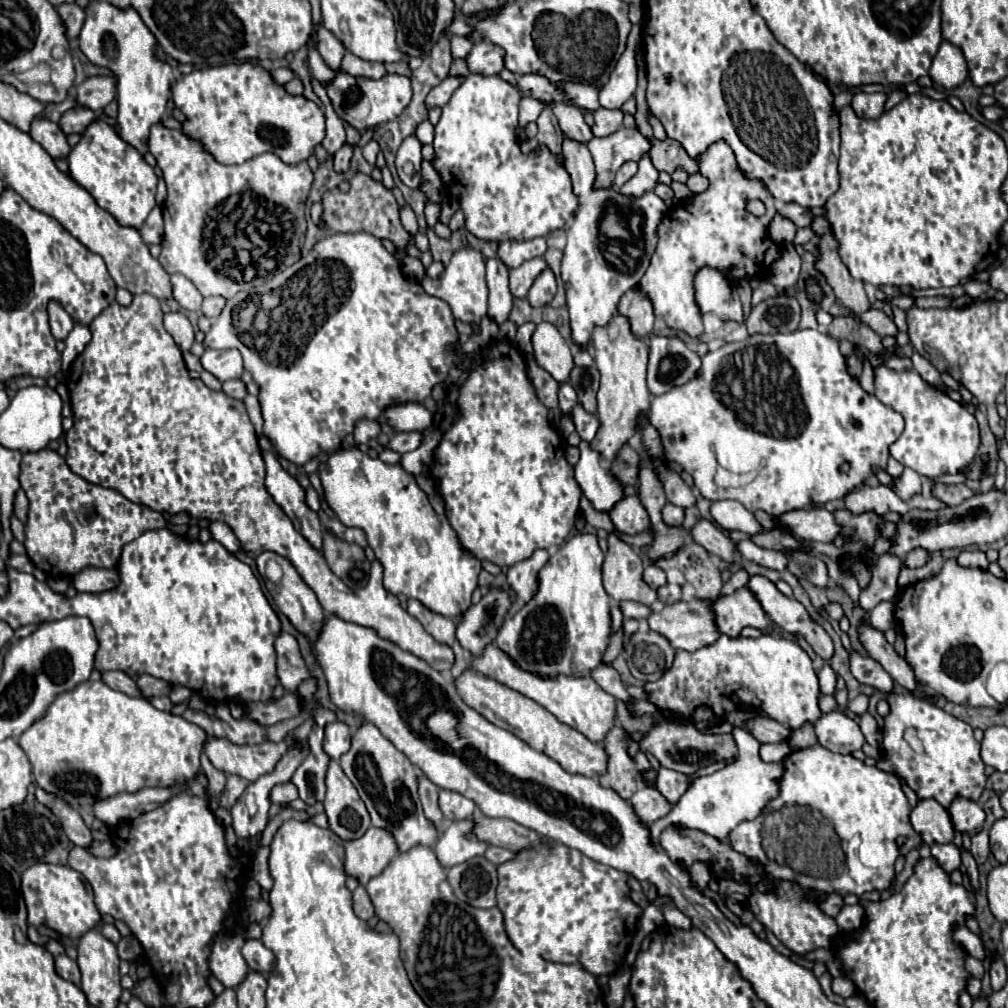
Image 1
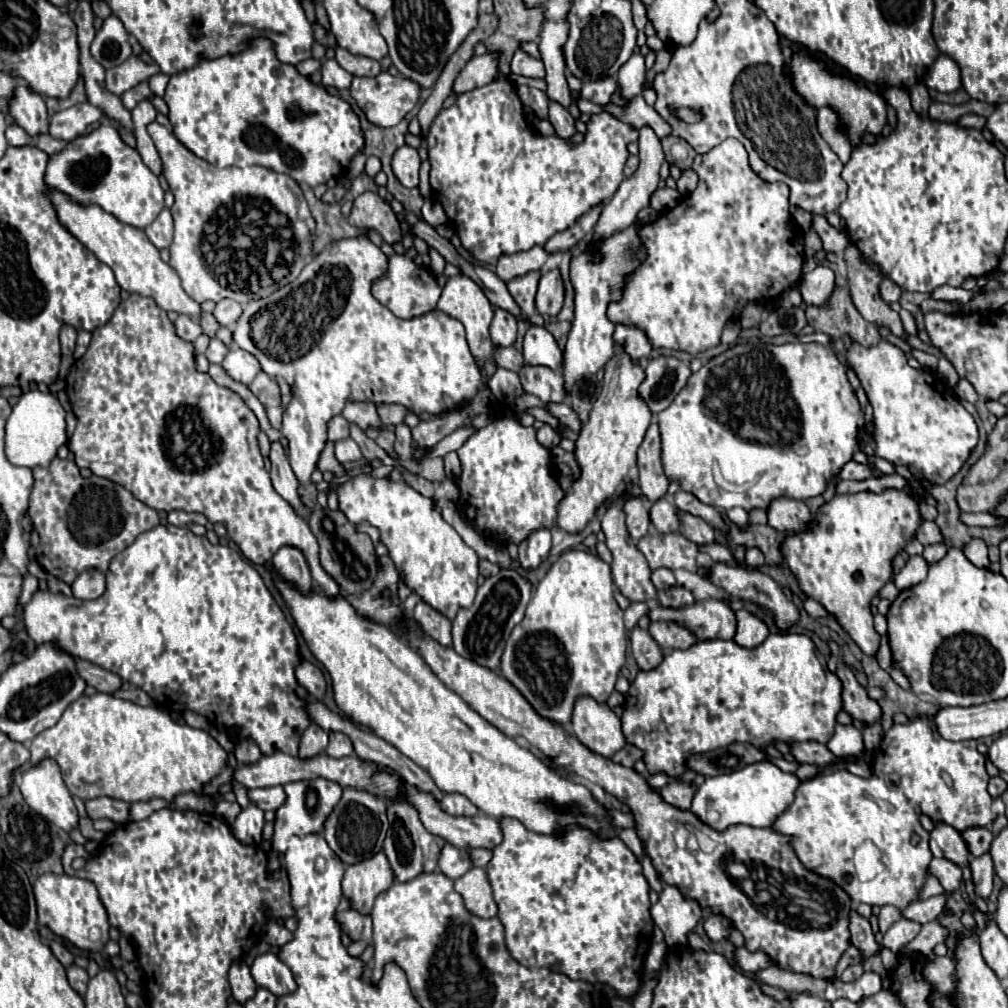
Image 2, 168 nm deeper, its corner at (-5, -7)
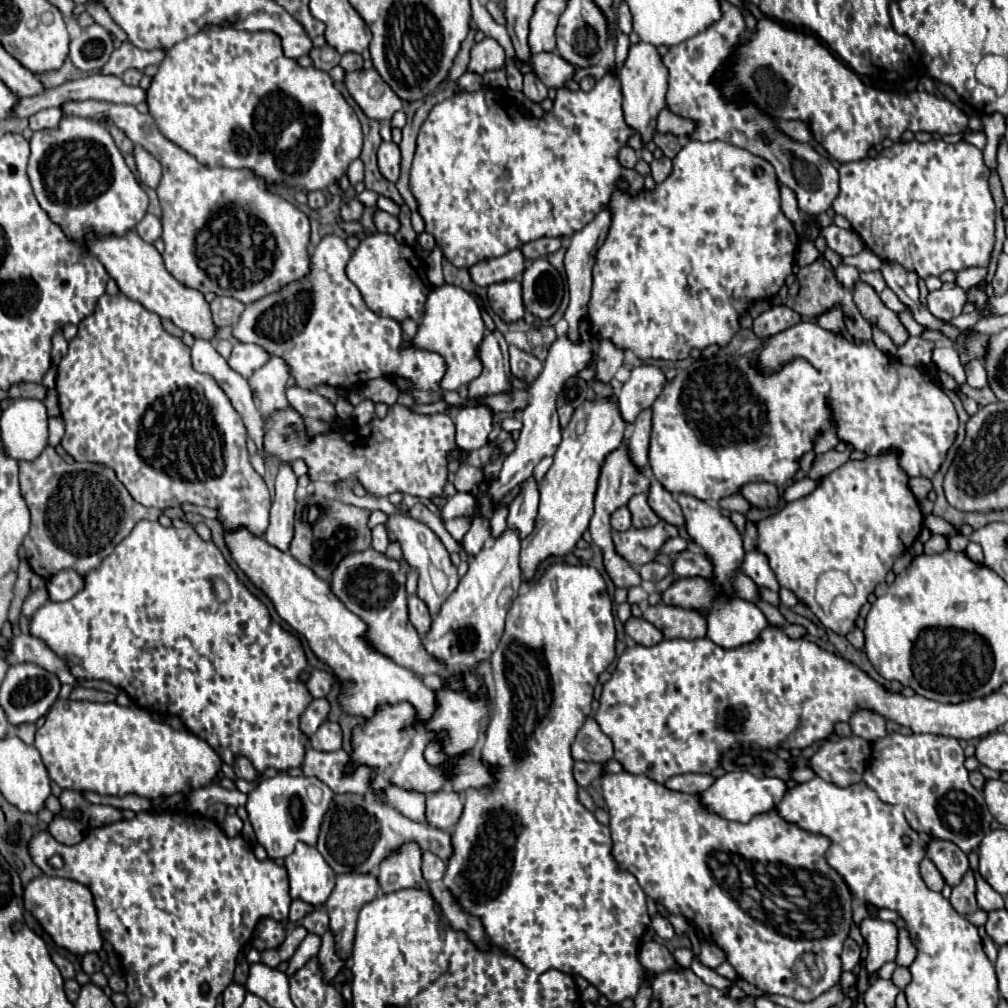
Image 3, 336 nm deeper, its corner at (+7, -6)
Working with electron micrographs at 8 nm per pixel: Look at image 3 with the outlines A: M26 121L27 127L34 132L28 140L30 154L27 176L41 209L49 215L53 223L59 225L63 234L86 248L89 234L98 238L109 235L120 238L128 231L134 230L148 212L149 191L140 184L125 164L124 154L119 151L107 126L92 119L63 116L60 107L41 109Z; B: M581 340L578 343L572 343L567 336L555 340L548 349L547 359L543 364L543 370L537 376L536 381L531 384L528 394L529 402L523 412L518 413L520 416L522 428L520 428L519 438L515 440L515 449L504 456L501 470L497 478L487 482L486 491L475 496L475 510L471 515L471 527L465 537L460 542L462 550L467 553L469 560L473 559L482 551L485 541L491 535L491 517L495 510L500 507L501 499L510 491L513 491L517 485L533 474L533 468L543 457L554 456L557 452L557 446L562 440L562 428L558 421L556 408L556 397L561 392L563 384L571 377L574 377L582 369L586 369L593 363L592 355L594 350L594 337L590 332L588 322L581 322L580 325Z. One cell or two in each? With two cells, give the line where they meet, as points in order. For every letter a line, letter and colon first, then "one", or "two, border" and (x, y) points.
A: two, border (63, 116), (55, 127), (42, 128), (34, 132)
B: one

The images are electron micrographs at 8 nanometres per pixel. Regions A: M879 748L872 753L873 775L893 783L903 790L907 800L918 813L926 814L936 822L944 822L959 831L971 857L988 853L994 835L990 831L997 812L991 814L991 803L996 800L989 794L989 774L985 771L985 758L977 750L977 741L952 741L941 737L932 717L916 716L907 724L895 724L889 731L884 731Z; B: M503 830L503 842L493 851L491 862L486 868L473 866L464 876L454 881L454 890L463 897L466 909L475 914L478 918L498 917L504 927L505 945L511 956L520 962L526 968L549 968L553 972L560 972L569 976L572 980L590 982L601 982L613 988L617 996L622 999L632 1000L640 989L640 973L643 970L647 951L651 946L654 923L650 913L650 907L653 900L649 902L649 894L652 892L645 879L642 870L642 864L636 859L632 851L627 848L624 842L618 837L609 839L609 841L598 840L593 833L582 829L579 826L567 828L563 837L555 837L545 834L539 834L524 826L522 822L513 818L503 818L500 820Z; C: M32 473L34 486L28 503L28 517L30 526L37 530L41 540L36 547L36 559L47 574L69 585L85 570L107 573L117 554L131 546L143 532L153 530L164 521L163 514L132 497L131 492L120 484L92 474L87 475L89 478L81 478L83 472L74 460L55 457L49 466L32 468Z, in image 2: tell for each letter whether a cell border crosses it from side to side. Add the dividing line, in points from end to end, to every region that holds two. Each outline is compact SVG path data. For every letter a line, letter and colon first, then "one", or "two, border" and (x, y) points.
A: two, border (989, 827), (971, 825), (960, 833)
B: two, border (486, 868), (492, 892), (498, 916)
C: one

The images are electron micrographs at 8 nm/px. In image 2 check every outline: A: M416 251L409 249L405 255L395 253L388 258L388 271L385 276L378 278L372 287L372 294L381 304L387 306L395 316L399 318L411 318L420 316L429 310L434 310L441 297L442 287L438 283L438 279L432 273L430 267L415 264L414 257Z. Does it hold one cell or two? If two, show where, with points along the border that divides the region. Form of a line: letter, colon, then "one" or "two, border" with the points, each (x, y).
A: one

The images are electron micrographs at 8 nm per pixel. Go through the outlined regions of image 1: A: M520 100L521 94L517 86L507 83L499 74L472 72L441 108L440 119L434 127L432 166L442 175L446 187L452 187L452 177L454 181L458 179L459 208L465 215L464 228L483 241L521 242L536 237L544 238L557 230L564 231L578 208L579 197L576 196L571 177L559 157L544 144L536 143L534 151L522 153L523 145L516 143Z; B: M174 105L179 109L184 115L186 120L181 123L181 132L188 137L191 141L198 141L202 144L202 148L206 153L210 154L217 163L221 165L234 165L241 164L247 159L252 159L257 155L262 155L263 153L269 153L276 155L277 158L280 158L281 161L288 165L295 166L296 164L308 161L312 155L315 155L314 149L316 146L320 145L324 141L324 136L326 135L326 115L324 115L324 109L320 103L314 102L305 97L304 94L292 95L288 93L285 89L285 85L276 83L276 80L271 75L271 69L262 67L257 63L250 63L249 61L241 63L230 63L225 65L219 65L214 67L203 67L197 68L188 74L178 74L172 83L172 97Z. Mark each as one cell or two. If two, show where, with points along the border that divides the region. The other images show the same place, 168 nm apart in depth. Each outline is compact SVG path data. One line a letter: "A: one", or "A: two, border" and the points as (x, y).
A: one
B: one

